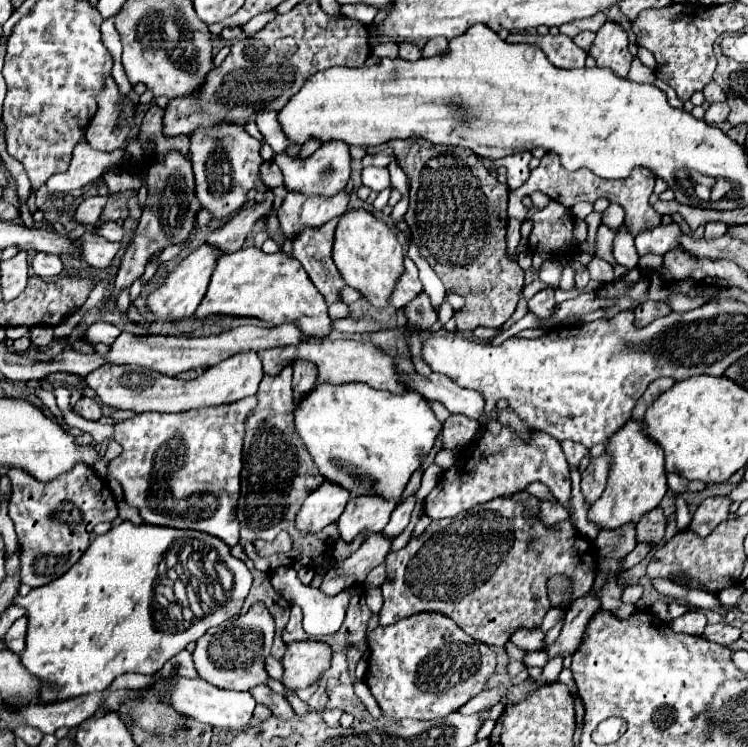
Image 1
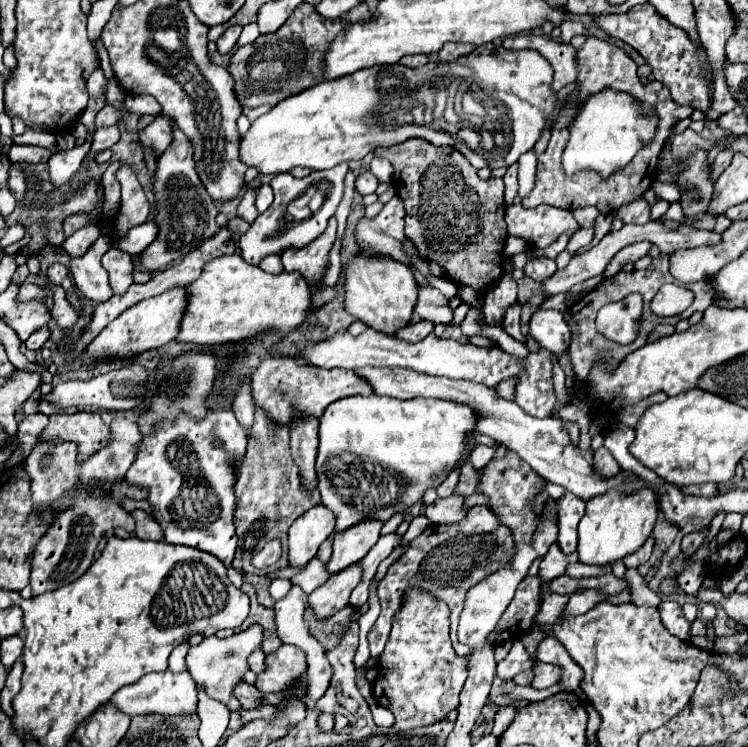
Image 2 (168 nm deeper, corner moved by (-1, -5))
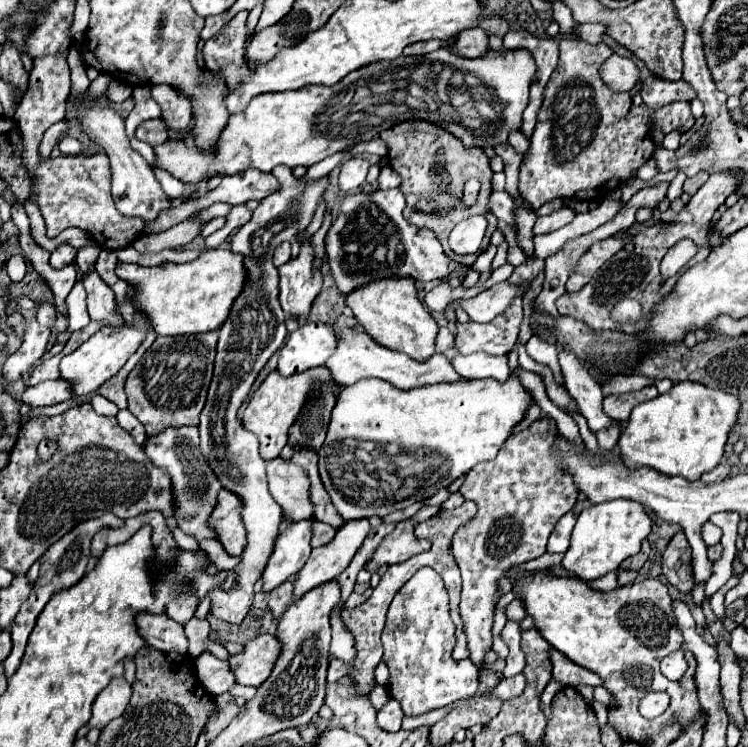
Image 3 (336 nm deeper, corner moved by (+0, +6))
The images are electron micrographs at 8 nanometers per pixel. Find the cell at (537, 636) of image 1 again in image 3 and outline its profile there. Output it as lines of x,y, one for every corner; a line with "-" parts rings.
551,647
549,651
551,655
551,663
553,663
553,679
563,683
563,685
569,685
569,687
577,687
577,685
601,685
599,677
585,669
585,667
579,667
577,663
573,663
571,659
567,659
563,653
555,651
555,647

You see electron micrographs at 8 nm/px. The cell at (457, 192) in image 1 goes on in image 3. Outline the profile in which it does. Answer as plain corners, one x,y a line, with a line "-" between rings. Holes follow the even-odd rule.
419,119
403,121
403,123
387,129
387,131
381,131
379,137
385,141
385,145
389,149
389,165
391,165
391,169
397,171
401,175
401,179
403,179
401,187
399,187
403,191
405,199
407,199
403,217
415,227
431,229
439,237
441,245
445,247
445,253
451,259
455,259
459,263
473,265
475,259
479,257
479,253
483,253
487,249
487,245
491,241
491,235
493,235
493,231
497,229
497,223
499,223
499,219
487,207
491,191
493,191
493,187
491,187
493,171
491,171
489,159
483,153
483,149
467,149
467,147
463,147
463,143
455,135
447,133
439,125
431,125
429,121
419,121
-
471,177
479,179
481,189
479,189
477,203
471,205
471,207
465,207
463,205
463,187
465,187
467,179
471,179
-
421,199
427,199
433,205
437,205
439,213
423,213
423,211
419,211
415,205
-
445,199
449,199
449,201
445,201
-
471,215
483,215
489,221
489,227
485,231
481,249
477,253
473,253
473,255
457,255
457,253
451,251
451,247
447,243
447,237
449,237
451,229
459,221
463,221
463,219
467,219

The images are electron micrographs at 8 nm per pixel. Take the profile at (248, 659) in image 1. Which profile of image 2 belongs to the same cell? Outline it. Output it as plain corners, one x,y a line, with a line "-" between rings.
250,626
246,632
234,634
230,638
218,638
218,636
208,636
204,638
198,646
192,646
186,654
186,668
190,672
190,676
196,682
202,682
206,688
206,694
224,702
230,711
241,709
241,705
236,705
236,698
232,696
232,688
238,680
242,680
242,674
248,670
246,658
262,646
262,628
258,626

